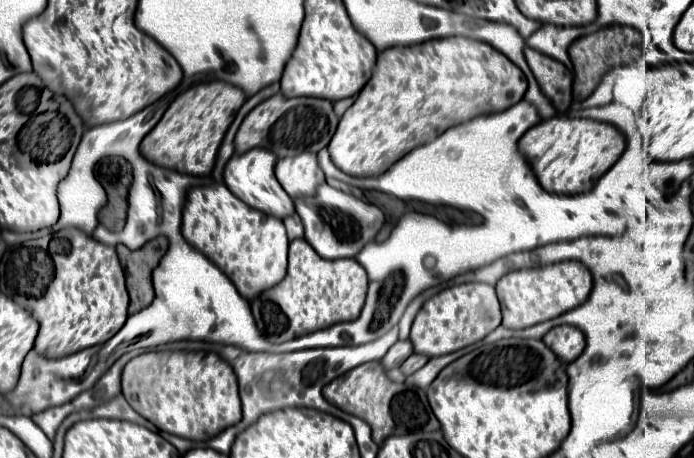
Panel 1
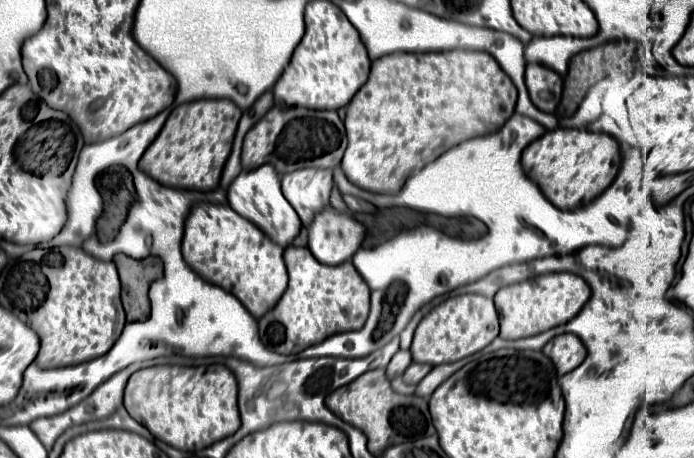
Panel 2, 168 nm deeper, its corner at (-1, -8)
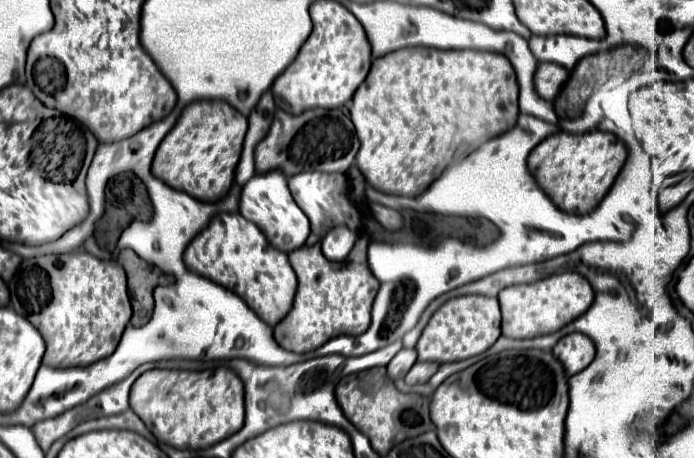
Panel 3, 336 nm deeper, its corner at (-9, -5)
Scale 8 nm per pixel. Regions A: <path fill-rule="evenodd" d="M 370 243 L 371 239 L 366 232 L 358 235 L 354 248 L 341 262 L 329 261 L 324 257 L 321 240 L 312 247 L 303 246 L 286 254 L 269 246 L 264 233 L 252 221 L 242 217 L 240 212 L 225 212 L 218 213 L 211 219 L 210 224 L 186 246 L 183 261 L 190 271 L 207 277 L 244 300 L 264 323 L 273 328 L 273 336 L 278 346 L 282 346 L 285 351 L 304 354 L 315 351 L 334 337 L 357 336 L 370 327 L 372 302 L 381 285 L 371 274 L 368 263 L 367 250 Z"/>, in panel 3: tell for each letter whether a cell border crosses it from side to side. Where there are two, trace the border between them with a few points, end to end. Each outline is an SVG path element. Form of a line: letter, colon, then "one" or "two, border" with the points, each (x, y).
A: two, border (288, 254), (289, 265), (296, 276), (296, 290), (291, 308), (273, 328)

